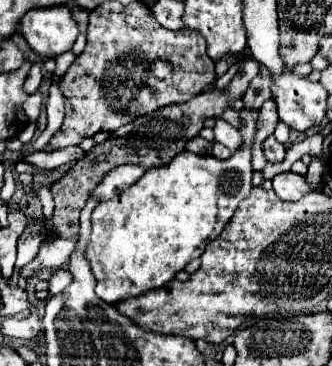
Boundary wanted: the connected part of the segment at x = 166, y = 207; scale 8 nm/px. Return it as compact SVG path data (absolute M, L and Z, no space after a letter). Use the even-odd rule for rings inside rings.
M241 108L239 134L243 136L243 148L231 158L215 160L215 156L199 156L183 150L171 164L147 170L141 180L115 200L97 204L91 216L93 232L85 256L97 280L95 292L101 300L115 304L161 288L191 260L199 258L205 246L223 232L239 202L253 188L251 150L259 126L259 112L259 108Z

